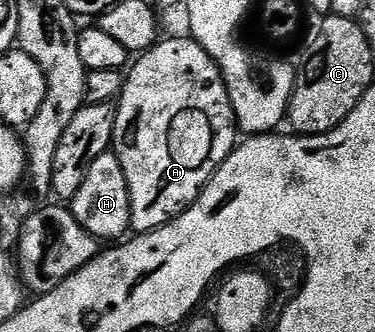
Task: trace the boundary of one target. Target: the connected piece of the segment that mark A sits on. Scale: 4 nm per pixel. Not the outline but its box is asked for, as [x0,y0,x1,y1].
[111,38,237,234]

